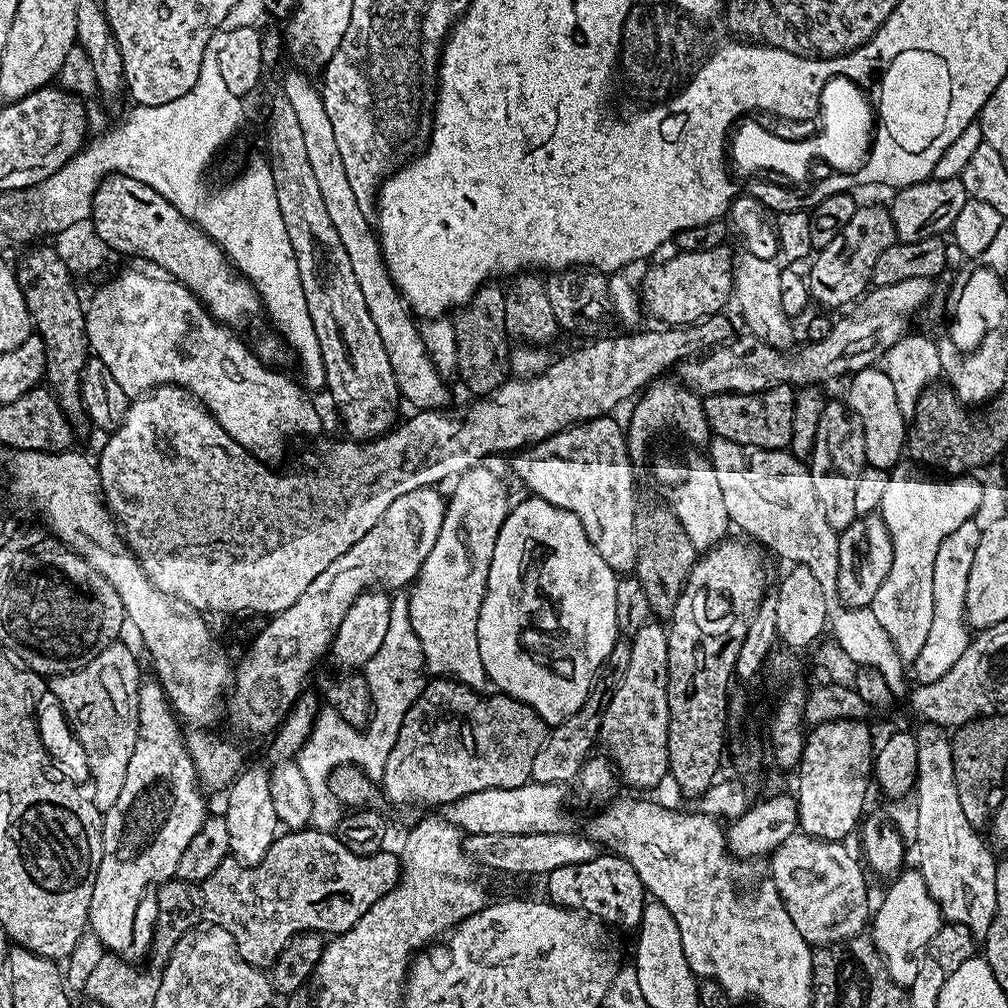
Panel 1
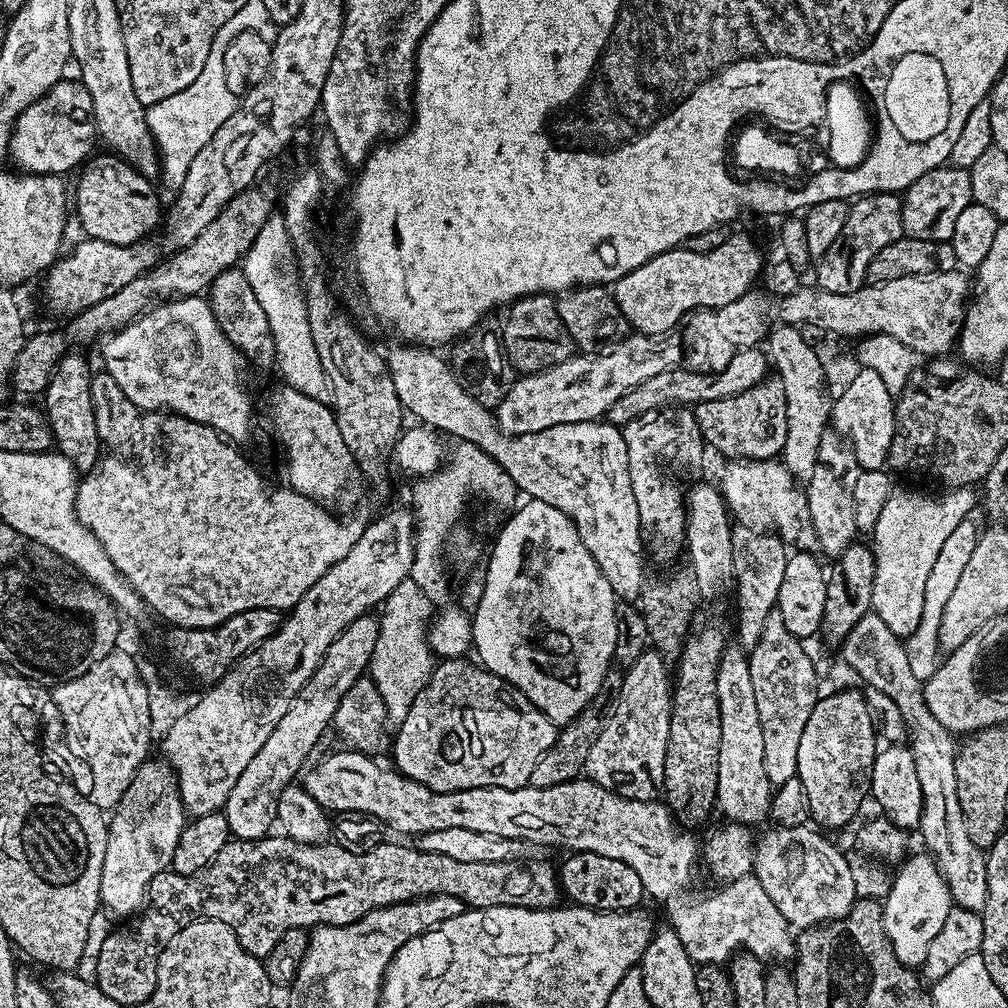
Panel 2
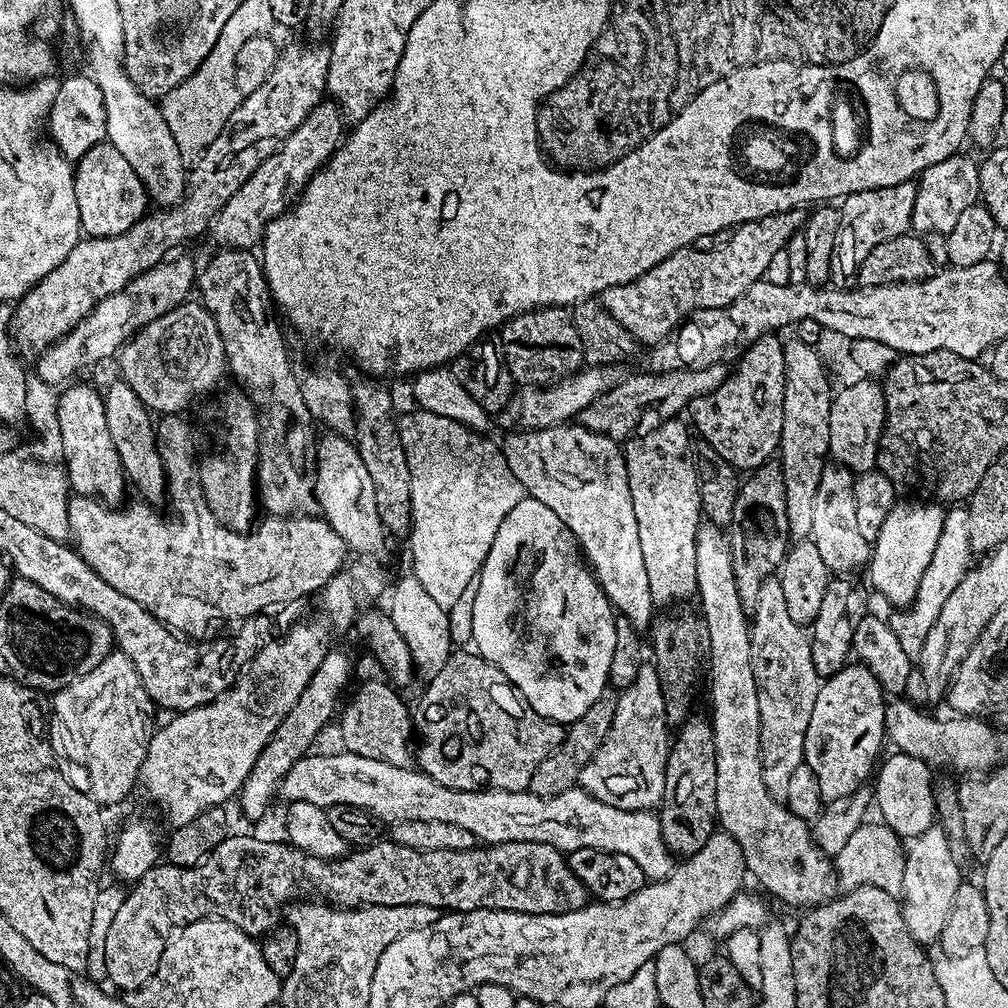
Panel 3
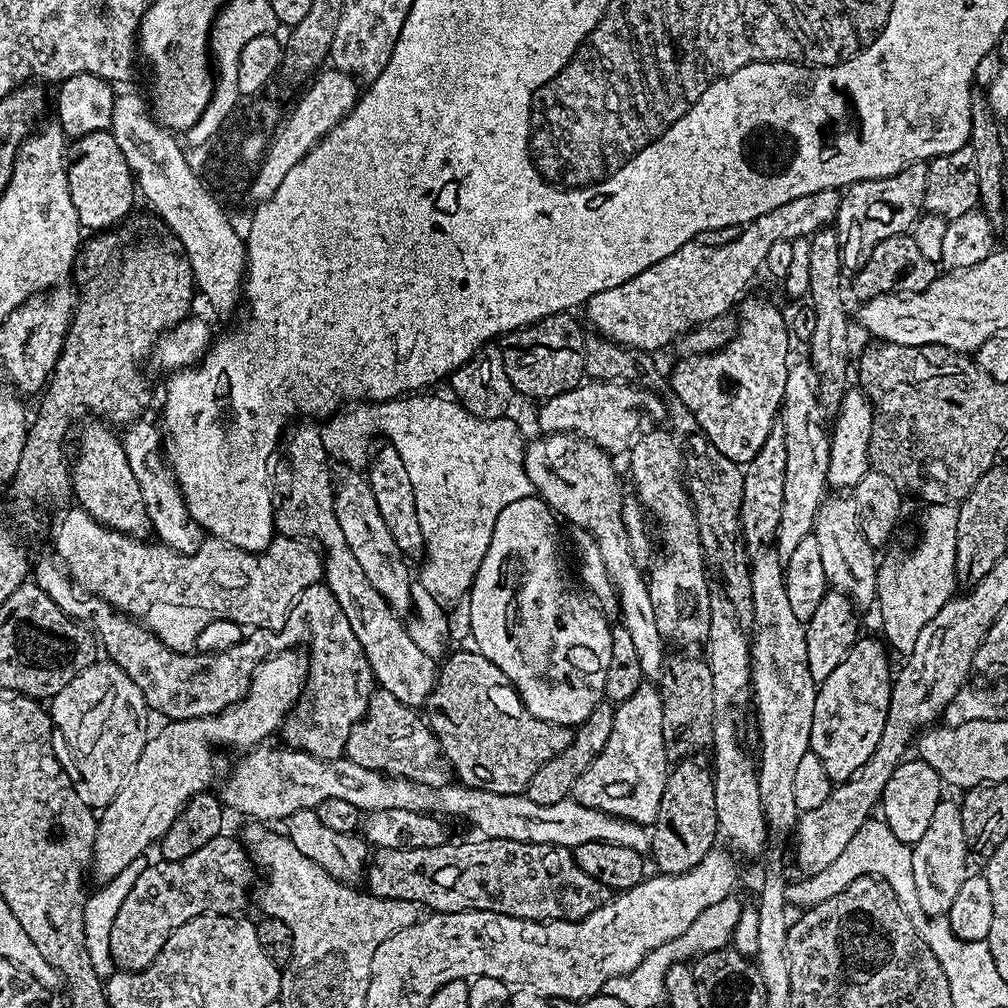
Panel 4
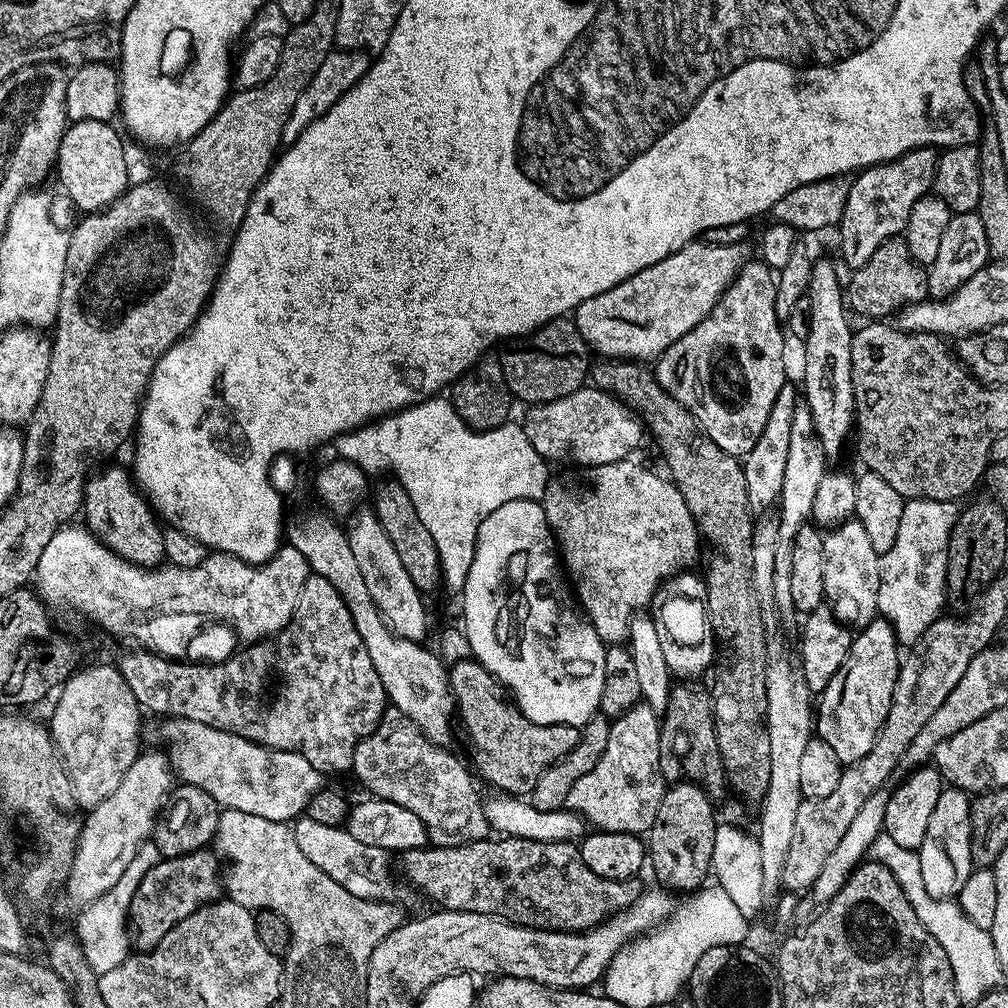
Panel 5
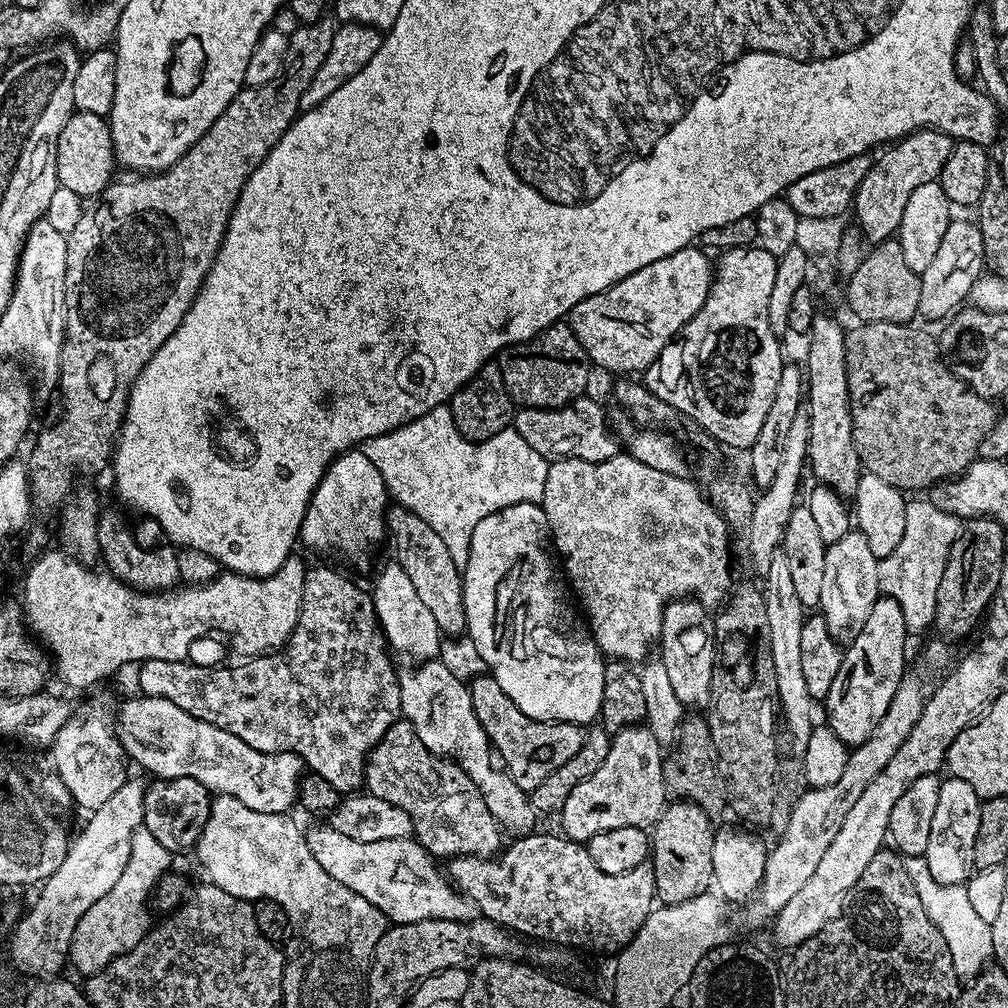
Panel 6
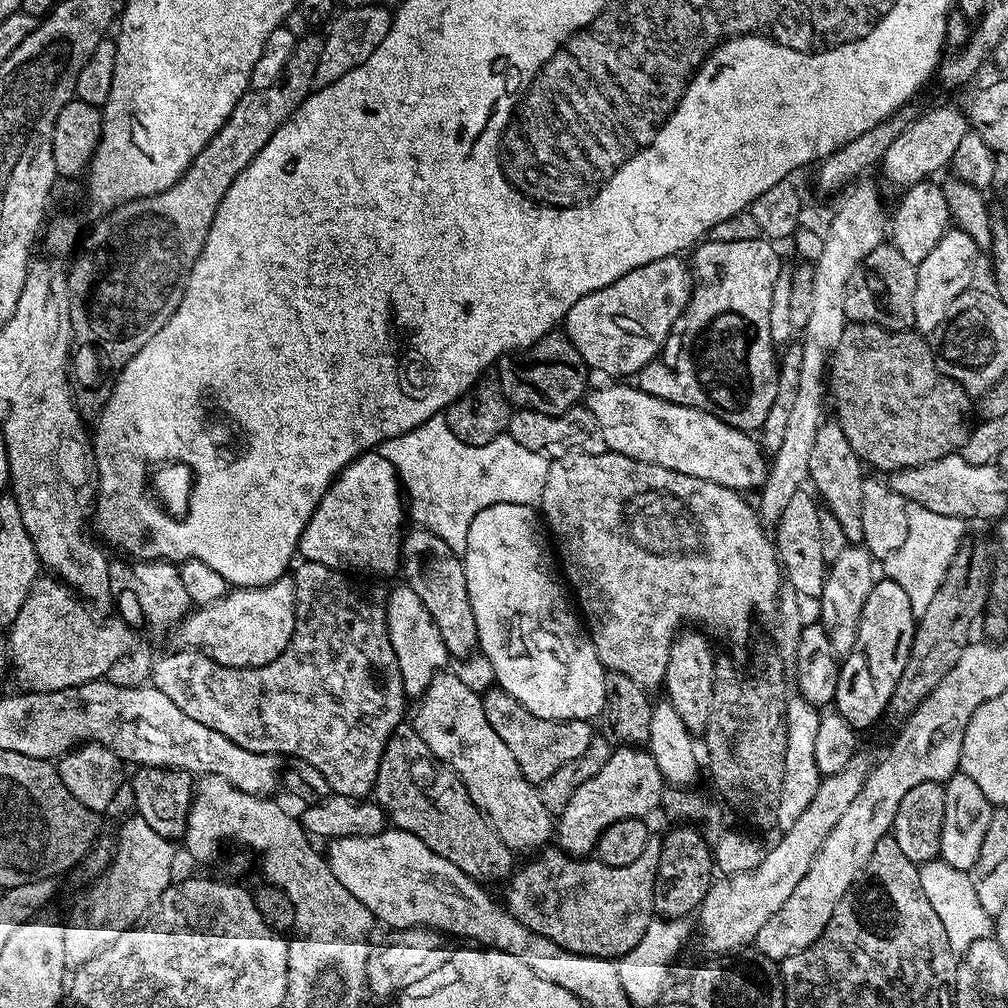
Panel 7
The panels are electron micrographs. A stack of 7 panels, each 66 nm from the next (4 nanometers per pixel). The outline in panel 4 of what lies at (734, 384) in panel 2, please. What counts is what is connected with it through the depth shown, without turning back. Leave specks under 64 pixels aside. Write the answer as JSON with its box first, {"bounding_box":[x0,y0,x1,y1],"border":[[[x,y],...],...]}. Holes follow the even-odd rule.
{"bounding_box":[536,380,661,454],"border":[[[593,380],[582,382],[577,388],[566,390],[539,405],[536,424],[541,433],[576,433],[582,439],[591,440],[609,454],[627,453],[645,427],[644,415],[660,404],[661,397],[647,388],[632,382],[618,380]]]}

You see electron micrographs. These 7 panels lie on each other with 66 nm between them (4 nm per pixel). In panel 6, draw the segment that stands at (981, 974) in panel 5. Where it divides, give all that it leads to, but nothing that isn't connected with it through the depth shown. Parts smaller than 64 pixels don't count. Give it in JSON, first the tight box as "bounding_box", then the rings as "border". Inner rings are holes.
{"bounding_box":[904,856,993,978],"border":[[[923,856],[907,857],[904,865],[908,873],[912,875],[914,886],[918,890],[918,898],[922,898],[922,906],[926,914],[930,914],[942,938],[946,938],[946,946],[950,946],[950,958],[954,962],[957,976],[961,978],[979,976],[989,961],[993,959],[992,926],[982,922],[982,918],[974,912],[974,906],[970,906],[970,894],[967,887],[964,884],[938,882],[930,874],[928,861]]]}

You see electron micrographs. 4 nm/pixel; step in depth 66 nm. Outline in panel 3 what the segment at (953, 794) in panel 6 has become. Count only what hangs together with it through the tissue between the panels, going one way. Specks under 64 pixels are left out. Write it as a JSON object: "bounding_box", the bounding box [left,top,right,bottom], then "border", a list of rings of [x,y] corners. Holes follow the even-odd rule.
{"bounding_box":[902,826,962,946],"border":[[[933,826],[907,845],[902,880],[902,909],[908,932],[921,946],[939,941],[942,926],[946,926],[946,914],[950,914],[950,902],[962,883],[956,856],[952,853],[949,833],[943,827]]]}

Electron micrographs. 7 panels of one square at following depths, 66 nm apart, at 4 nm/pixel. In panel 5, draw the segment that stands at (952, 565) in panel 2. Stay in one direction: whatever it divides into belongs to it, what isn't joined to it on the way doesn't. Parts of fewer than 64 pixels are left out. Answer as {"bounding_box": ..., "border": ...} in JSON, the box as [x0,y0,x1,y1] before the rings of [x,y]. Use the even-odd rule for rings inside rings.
{"bounding_box":[877,500,957,646],"border":[[[905,500],[894,546],[879,553],[881,579],[877,610],[892,623],[897,641],[911,646],[945,611],[948,583],[948,543],[956,525],[957,505],[950,500]]]}

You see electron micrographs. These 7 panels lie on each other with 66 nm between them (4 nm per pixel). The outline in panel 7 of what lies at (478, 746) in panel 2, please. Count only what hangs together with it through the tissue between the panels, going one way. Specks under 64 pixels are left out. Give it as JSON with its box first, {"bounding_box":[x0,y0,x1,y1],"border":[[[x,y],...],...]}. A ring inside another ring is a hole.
{"bounding_box":[483,686,594,785],"border":[[[499,686],[492,687],[483,693],[484,709],[490,726],[510,746],[510,754],[514,754],[514,760],[522,770],[522,774],[531,784],[540,785],[555,774],[566,762],[574,762],[574,758],[590,746],[594,735],[594,729],[588,720],[547,720],[522,706],[518,698],[514,698],[509,692]]]}

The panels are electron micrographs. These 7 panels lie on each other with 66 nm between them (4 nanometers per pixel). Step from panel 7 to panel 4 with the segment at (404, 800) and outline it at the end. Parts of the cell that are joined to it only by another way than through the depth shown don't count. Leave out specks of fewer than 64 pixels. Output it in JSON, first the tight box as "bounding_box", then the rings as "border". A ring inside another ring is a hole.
{"bounding_box":[344,687,450,788],"border":[[[381,687],[373,691],[364,717],[350,730],[344,756],[358,762],[358,766],[366,766],[366,770],[382,772],[387,777],[398,776],[416,784],[441,788],[450,780],[450,769],[440,751],[440,741],[428,727],[425,717],[417,709],[398,702],[394,694]]]}

